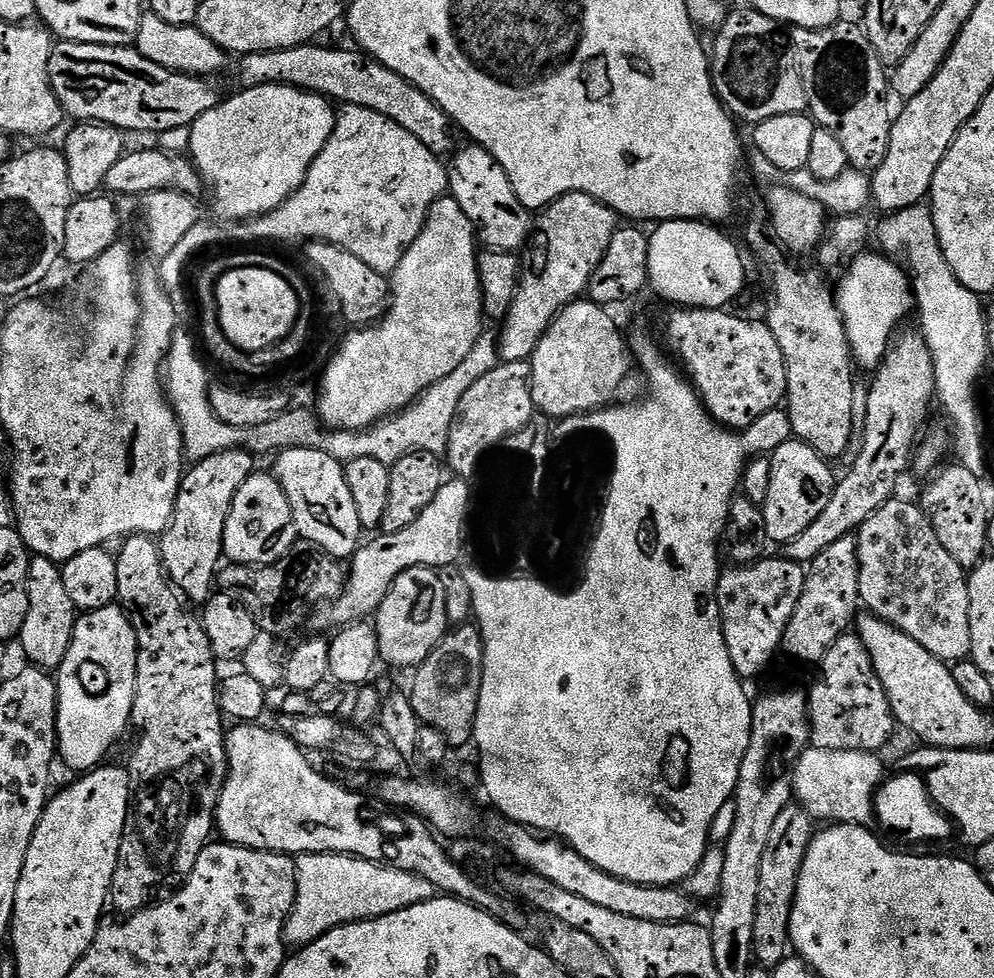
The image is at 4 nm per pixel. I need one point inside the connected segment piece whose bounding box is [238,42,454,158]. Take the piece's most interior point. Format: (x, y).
(345, 77)

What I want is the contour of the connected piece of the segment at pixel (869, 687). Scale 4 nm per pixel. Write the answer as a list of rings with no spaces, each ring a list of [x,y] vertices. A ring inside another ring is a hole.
[[[859,636],[838,638],[818,665],[820,677],[808,692],[808,721],[812,724],[811,747],[822,750],[862,750],[879,753],[892,736],[894,721],[886,690],[870,662]]]

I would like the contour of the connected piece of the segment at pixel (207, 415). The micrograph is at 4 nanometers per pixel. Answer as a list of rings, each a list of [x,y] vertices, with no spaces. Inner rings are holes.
[[[184,330],[177,331],[176,335],[173,336],[172,345],[168,351],[166,391],[169,400],[172,402],[172,409],[176,411],[176,417],[180,419],[180,428],[184,432],[184,450],[187,459],[192,462],[205,460],[214,454],[225,452],[231,448],[246,448],[253,454],[261,454],[260,452],[276,454],[286,448],[309,448],[310,450],[322,450],[326,454],[330,454],[330,458],[341,462],[347,462],[354,458],[374,458],[378,462],[389,466],[396,464],[403,456],[409,455],[414,451],[429,451],[430,454],[443,457],[448,450],[450,426],[456,417],[456,407],[462,398],[462,394],[466,394],[466,390],[470,390],[470,386],[474,386],[474,382],[478,382],[478,378],[490,374],[490,370],[494,370],[496,365],[501,363],[497,333],[495,331],[488,331],[481,331],[474,350],[470,350],[470,354],[466,354],[466,358],[463,360],[462,366],[458,366],[458,370],[446,374],[446,378],[442,378],[442,382],[438,382],[426,389],[420,395],[420,399],[404,409],[404,411],[397,412],[389,416],[387,420],[382,420],[379,424],[373,424],[371,428],[365,428],[362,432],[326,430],[320,422],[319,415],[311,407],[308,407],[308,409],[296,408],[296,406],[289,407],[288,411],[281,414],[278,418],[274,418],[274,422],[266,422],[266,426],[258,426],[257,428],[226,426],[226,422],[222,422],[222,418],[218,418],[218,414],[214,414],[214,410],[210,406],[208,401],[208,389],[210,387],[208,372],[204,369],[204,364],[200,361],[200,356],[196,353],[196,348],[192,345],[191,338],[184,333]]]

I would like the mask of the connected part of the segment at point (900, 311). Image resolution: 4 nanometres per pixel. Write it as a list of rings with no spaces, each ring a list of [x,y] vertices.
[[[861,251],[851,257],[850,263],[843,269],[845,272],[840,285],[835,285],[834,295],[852,347],[853,361],[859,367],[861,364],[864,368],[876,370],[879,369],[880,363],[884,360],[884,353],[888,351],[897,335],[896,327],[911,312],[913,315],[914,291],[907,271],[895,259],[879,251],[868,251]]]

